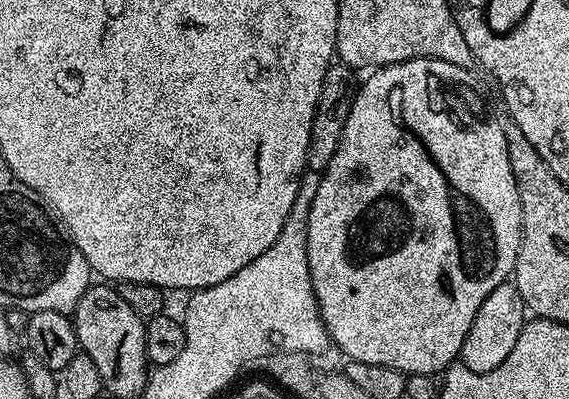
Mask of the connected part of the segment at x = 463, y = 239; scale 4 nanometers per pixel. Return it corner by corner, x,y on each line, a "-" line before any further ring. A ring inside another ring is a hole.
405,60
405,61
404,61
404,62
400,62
400,63
399,63
399,64
387,64
387,65
385,65
385,66
383,66
383,67
380,67
380,68
376,68
376,69
373,69
373,71
371,71
371,72
370,72
370,73
369,73
369,75
367,75
367,76
370,76
370,77
368,77
368,78
367,78
367,80
366,80
366,81
364,81
364,82
363,82
363,84
362,84
362,81
361,81
361,84
360,84
360,87
359,87
359,88
358,88
358,89
357,89
357,91
355,91
355,93
354,93
354,101
353,101
353,102
352,102
352,110
348,110
348,122
344,122
344,134
343,134
343,135
342,135
342,137
341,137
341,138
340,138
340,146
339,146
339,147
338,147
338,149
337,149
337,150
336,150
336,154
332,154
332,162
328,162
328,166
327,166
327,167
326,167
326,171
325,171
325,172
323,172
323,173
321,173
321,177
322,177
322,181
321,181
321,182
320,182
320,186
319,186
319,187
318,187
318,189
317,189
317,190
316,190
316,198
312,198
312,210
308,210
308,270
309,270
309,271
310,271
310,273
311,273
311,274
312,274
312,286
313,286
313,287
314,287
314,293
315,293
315,294
316,294
316,302
317,302
317,303
318,303
318,309
319,309
319,310
320,310
320,314
321,314
321,315
322,315
322,321
323,321
323,322
324,322
324,326
325,326
325,327
326,327
326,333
327,333
327,334
329,334
329,336
330,336
330,343
331,343
331,345
333,345
333,347
334,347
334,348
335,348
335,349
336,349
336,348
337,348
337,347
338,347
338,348
339,348
339,350
340,350
340,351
342,351
342,352
343,352
343,354
344,354
344,355
346,355
346,358
349,358
349,359
350,359
350,360
355,360
355,361
356,361
356,362
368,362
368,363
369,363
369,364
375,364
375,365
376,365
376,366
392,366
392,367
393,367
393,368
395,368
395,369
396,369
396,370
400,370
400,371
401,371
401,372
405,372
405,373
407,373
407,374
409,374
409,375
428,375
428,376
431,376
431,377
433,377
433,376
434,376
434,375
435,375
435,374
438,374
438,373
441,373
441,372
442,372
442,371
443,371
443,370
445,370
445,369
447,369
447,368
449,368
449,367
450,367
450,365
451,365
451,364
453,364
453,363
455,363
455,361
457,361
457,360
458,360
458,359
459,359
459,356
460,356
460,353
461,353
461,351
462,351
462,347
463,347
463,346
464,346
464,338
468,338
468,329
469,329
469,328
471,328
471,326
472,326
472,318
476,318
476,310
480,310
480,302
484,302
484,298
488,298
488,294
492,294
492,290
496,290
496,286
500,286
500,285
501,285
501,284
505,284
505,283
507,283
507,281
509,281
509,280
510,280
510,279
511,279
511,276
512,276
512,273
513,273
513,270
514,270
514,263
515,263
515,262
516,262
516,258
517,258
517,257
518,257
518,256
512,256
512,254
510,254
510,252
512,252
512,250
506,250
506,252
502,252
502,258
498,258
498,248
496,248
496,232
494,232
494,226
492,226
492,222
490,222
490,216
488,216
488,212
486,212
486,210
484,210
484,206
480,206
480,202
478,202
478,200
476,200
476,198
472,198
472,196
470,196
470,194
466,194
466,192
462,192
462,190
460,190
460,188
458,188
458,186
456,186
456,184
454,184
454,182
452,182
452,180
450,180
450,178
448,178
448,174
446,174
446,172
444,172
444,168
442,168
442,166
440,166
440,162
438,162
438,160
436,160
436,156
434,156
434,150
432,150
432,148
430,148
430,146
428,146
428,136
430,136
430,124
422,124
422,118
420,118
420,108
406,108
406,90
408,90
408,88
410,88
410,94
412,94
412,90
414,90
414,96
420,96
420,98
422,98
422,92
424,92
424,86
426,86
426,84
424,84
424,82
428,82
428,80
430,80
430,78
432,78
432,76
434,76
434,82
438,82
438,72
440,72
440,74
442,74
442,72
444,72
444,74
446,74
446,70
450,70
450,64
449,64
449,63
448,63
448,62
444,62
444,61
443,61
443,60
-
496,258
498,258
498,266
496,266
-
476,266
478,266
478,268
476,268
-
494,266
496,266
496,270
494,270
494,272
492,272
492,276
488,276
488,278
486,278
486,280
476,280
476,282
474,282
474,280
470,280
470,278
468,278
468,276
470,276
470,274
482,274
482,272
480,272
480,268
488,268
488,270
490,270
490,268
494,268

